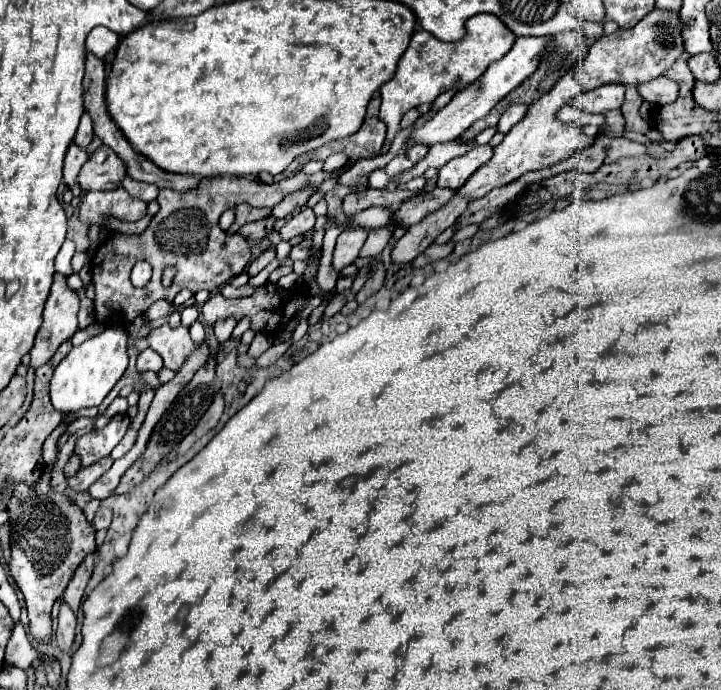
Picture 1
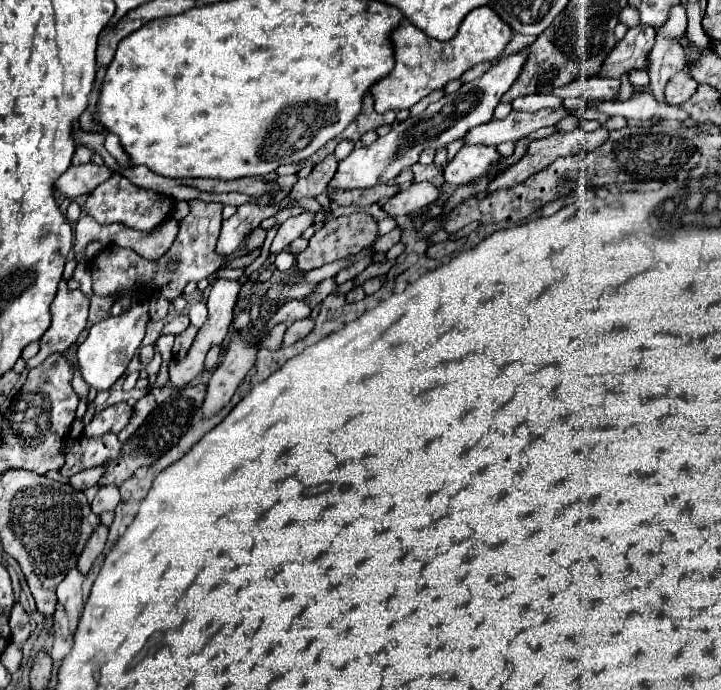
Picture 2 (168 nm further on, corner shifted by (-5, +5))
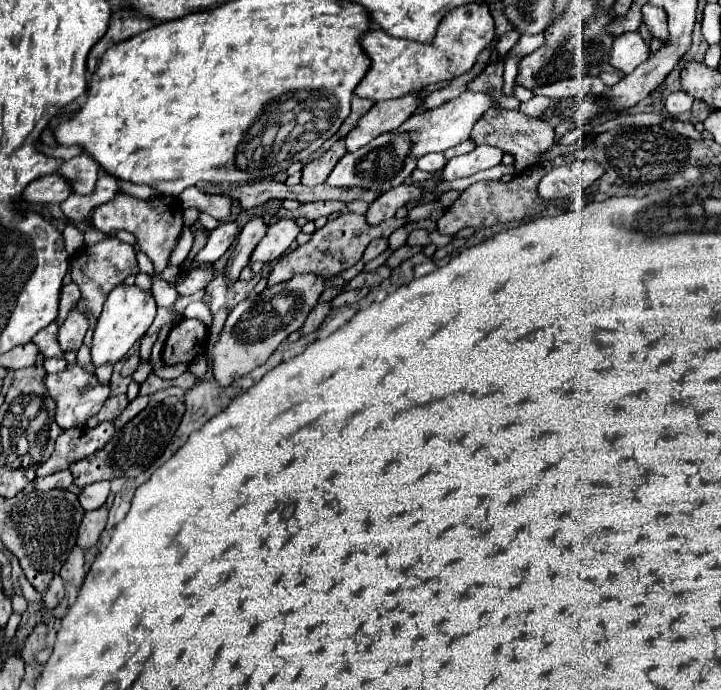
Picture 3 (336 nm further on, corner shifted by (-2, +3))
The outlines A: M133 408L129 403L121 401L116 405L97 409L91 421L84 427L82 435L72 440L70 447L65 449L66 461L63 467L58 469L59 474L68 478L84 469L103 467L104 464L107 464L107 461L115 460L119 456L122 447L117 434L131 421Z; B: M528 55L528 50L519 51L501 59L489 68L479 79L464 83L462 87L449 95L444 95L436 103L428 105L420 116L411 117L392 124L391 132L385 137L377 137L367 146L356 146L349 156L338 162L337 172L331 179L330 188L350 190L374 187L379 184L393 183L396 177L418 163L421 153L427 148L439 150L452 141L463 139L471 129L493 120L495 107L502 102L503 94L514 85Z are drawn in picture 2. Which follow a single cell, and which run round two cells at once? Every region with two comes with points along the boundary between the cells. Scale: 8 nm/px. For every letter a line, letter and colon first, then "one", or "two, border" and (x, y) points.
A: two, border (82, 434), (86, 436), (98, 436), (107, 432), (116, 434)
B: one

